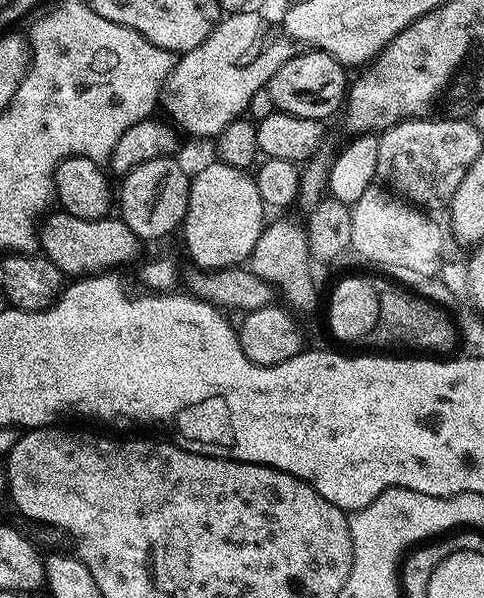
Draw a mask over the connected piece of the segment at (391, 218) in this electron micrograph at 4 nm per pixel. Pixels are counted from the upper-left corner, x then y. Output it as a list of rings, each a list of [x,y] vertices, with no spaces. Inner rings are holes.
[[[372,185],[369,189],[365,189],[365,193],[361,193],[361,197],[351,207],[353,229],[350,250],[356,251],[365,262],[376,263],[383,269],[397,265],[424,277],[436,277],[440,274],[439,262],[443,259],[443,231],[427,215],[430,214],[426,210],[408,203],[405,199],[400,199],[386,186]]]

